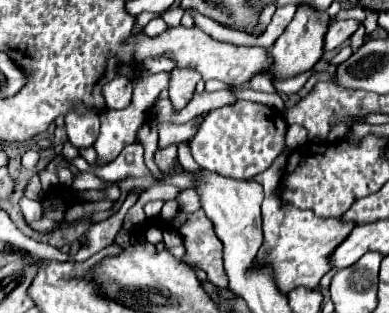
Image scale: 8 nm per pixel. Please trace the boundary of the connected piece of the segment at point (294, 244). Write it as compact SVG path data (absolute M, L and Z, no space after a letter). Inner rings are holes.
M282 154L264 172L255 175L252 180L260 183L264 190L264 203L262 203L262 221L264 221L264 243L256 255L252 269L270 267L274 273L276 287L282 295L288 295L290 289L306 287L316 289L322 275L330 269L326 257L334 251L334 245L342 243L348 233L352 231L354 223L344 223L332 217L318 217L314 211L298 209L282 199L274 197L276 178L281 178L285 167L285 155Z

